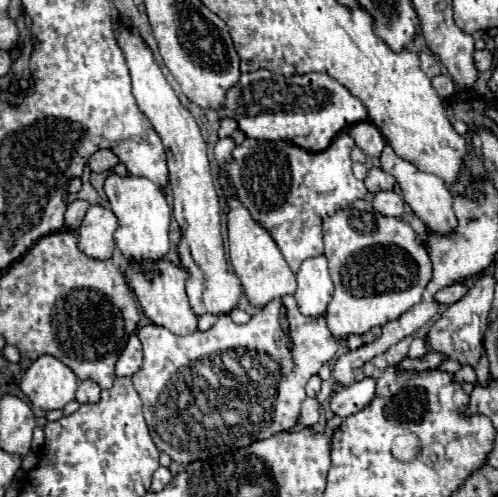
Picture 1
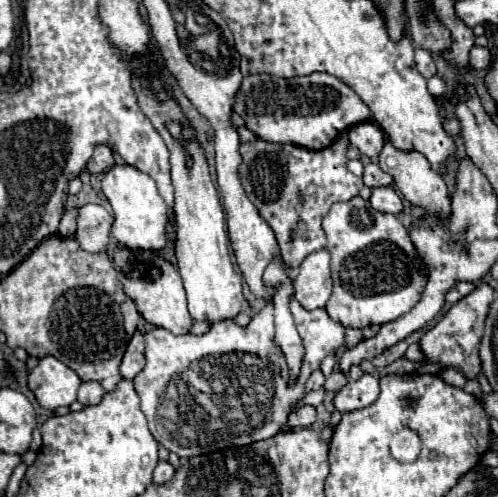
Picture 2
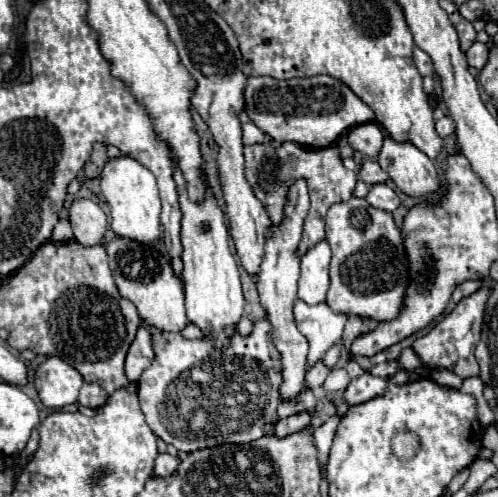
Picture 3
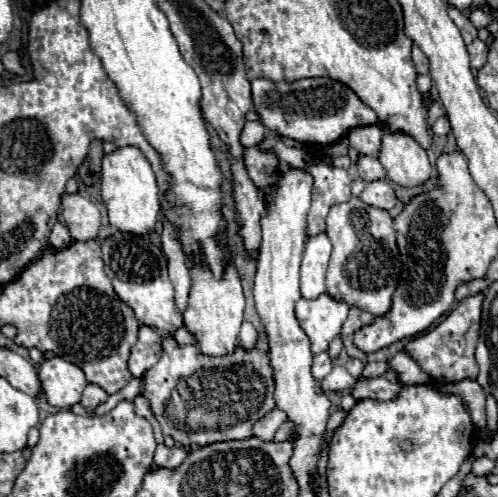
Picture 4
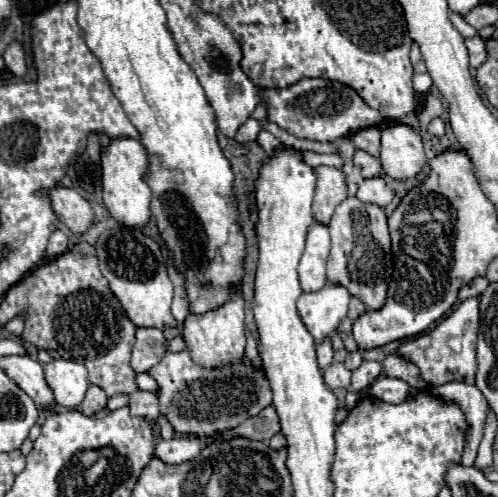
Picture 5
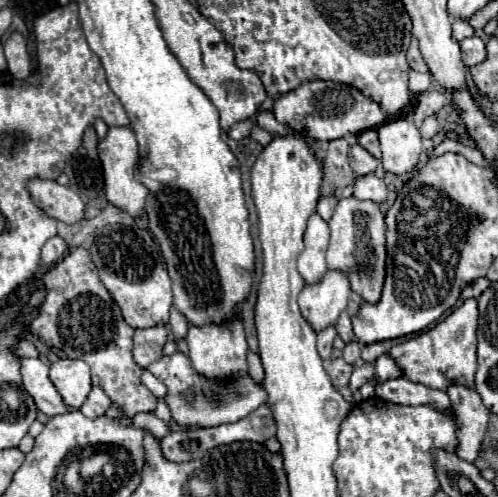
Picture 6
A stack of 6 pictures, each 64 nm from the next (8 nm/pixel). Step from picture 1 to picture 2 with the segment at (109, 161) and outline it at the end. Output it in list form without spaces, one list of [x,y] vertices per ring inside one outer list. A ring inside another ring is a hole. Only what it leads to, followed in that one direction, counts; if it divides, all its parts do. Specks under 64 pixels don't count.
[[[102,144],[102,146],[96,146],[96,148],[94,148],[94,154],[92,154],[92,158],[88,160],[86,170],[88,170],[90,174],[100,174],[100,172],[106,172],[112,164],[114,164],[112,150]]]

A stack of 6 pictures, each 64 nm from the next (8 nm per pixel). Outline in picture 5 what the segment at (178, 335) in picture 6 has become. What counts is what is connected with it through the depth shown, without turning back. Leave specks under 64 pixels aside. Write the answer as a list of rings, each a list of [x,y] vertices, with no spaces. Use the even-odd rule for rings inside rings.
[[[172,256],[168,260],[168,274],[170,274],[170,280],[174,282],[172,316],[176,318],[178,326],[182,326],[186,316],[188,316],[188,298],[184,296],[184,276],[180,276],[180,272],[176,272],[176,268],[172,268]]]

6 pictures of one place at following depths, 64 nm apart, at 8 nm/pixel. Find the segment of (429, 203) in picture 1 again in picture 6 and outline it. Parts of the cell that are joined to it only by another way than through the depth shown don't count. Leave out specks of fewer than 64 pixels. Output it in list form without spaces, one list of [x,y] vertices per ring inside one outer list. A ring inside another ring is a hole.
[[[396,118],[376,128],[382,150],[382,164],[386,172],[404,174],[412,172],[422,152],[418,128],[408,118]]]

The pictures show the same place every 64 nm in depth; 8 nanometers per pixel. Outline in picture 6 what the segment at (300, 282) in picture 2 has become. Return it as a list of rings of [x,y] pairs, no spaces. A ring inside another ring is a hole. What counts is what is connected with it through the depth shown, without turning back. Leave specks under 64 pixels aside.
[[[314,212],[308,218],[308,226],[304,232],[304,250],[298,258],[298,270],[306,284],[312,284],[312,280],[320,280],[326,272],[326,248],[330,240],[330,228],[328,222]]]

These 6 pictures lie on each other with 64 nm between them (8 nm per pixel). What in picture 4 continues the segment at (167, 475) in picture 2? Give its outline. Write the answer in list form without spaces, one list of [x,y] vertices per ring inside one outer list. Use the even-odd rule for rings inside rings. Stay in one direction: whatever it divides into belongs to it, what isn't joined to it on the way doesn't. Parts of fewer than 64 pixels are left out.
[[[158,444],[156,454],[154,454],[154,464],[156,466],[164,466],[164,468],[176,468],[182,464],[182,460],[188,456],[188,448],[184,446],[174,446],[168,448],[166,444]]]

